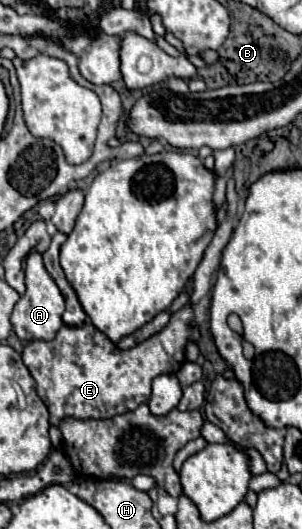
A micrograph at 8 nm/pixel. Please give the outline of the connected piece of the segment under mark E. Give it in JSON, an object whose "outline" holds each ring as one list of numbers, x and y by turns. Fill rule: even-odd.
{"outline":[[186,305,184,309,172,313,170,323,154,333,150,339,138,343,132,349,118,349,102,331,98,331,90,319,82,327,62,327,58,335,50,341,30,341,22,351,22,361,28,367,32,379,36,381,38,397,46,403,50,411,50,423,58,425,64,417,74,419,110,419,114,415,122,415,128,411,134,411,138,405,146,403,150,399,150,385,152,379,164,373,176,373,184,359,184,347,188,341,198,341,200,333,194,323,192,309]]}

